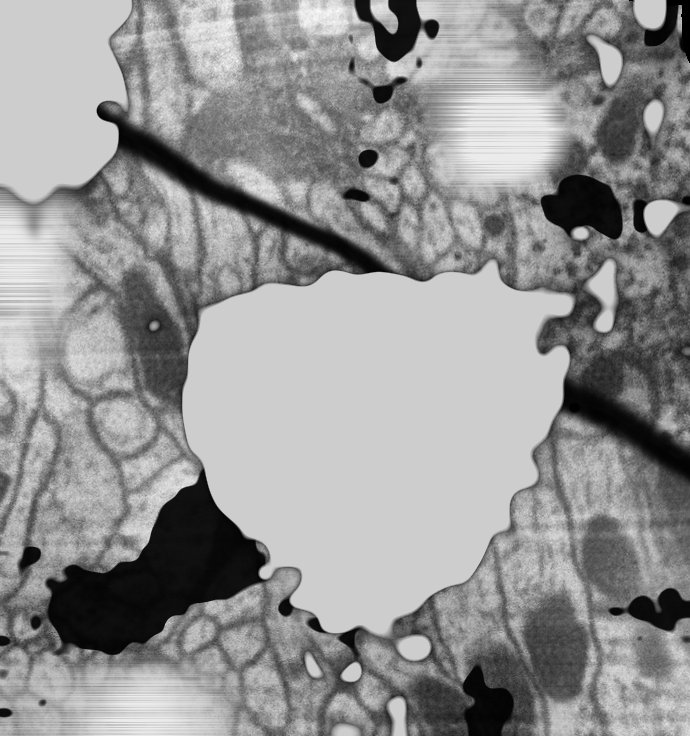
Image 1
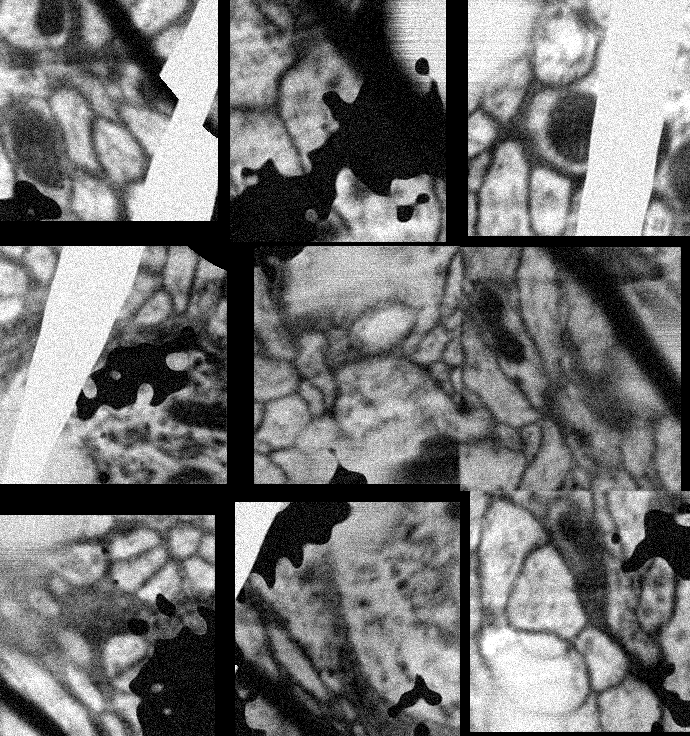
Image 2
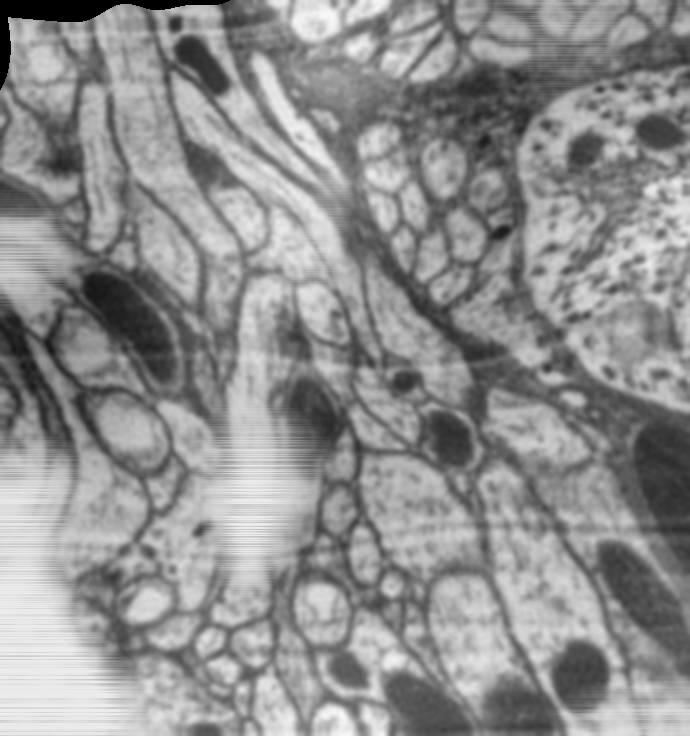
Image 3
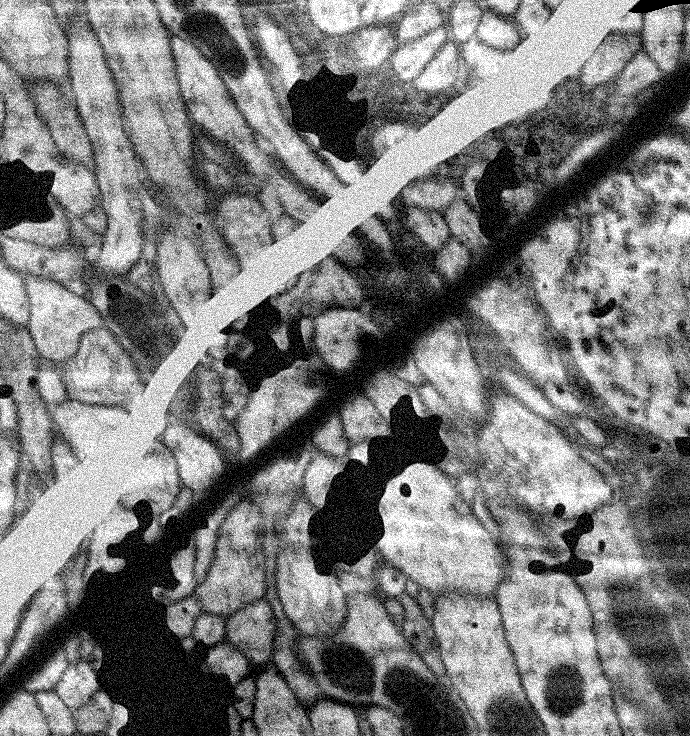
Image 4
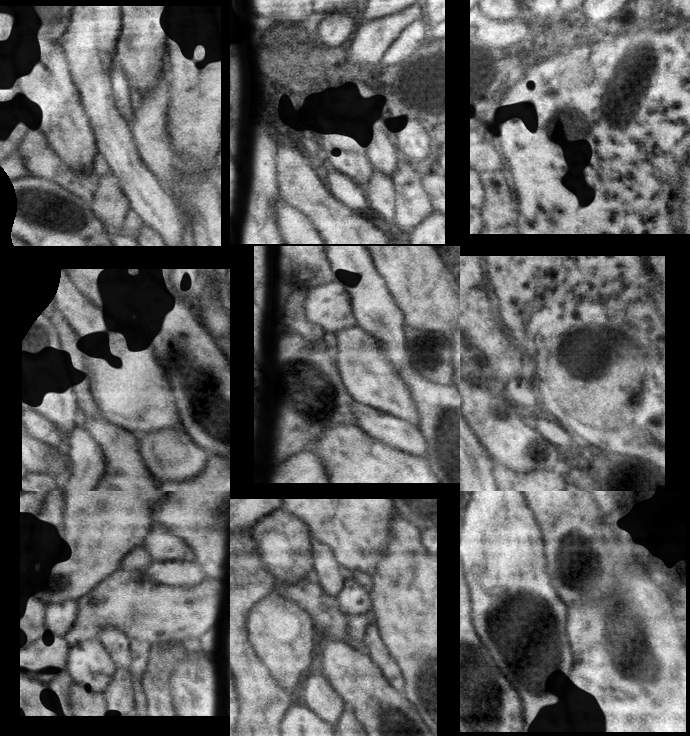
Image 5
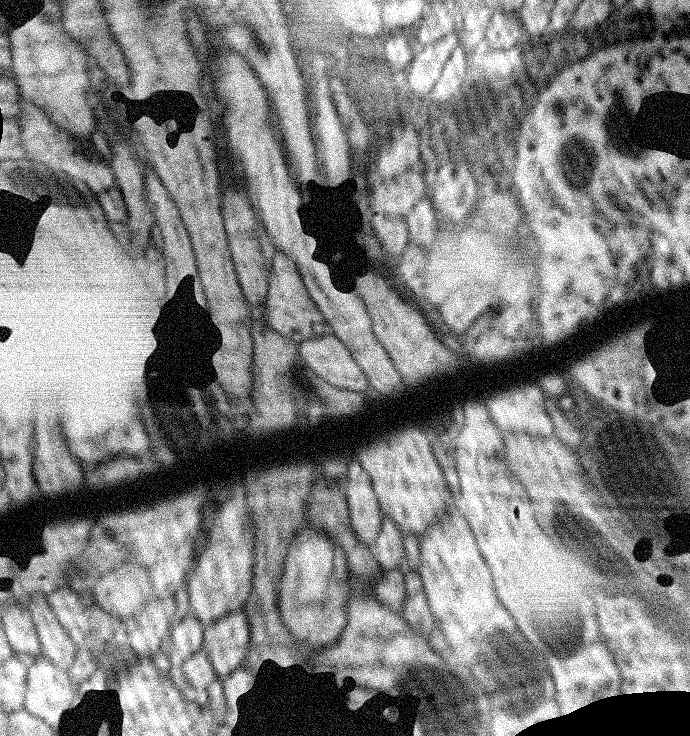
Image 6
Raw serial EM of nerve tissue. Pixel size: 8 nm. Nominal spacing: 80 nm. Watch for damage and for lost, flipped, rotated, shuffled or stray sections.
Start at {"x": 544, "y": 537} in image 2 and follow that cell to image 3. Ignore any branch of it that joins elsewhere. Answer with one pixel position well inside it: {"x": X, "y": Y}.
{"x": 32, "y": 296}

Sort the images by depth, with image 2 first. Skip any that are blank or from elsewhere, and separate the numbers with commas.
2, 4, 3, 6, 1, 5

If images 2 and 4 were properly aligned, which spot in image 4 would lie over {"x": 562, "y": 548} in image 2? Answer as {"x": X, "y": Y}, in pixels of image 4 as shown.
{"x": 121, "y": 333}

